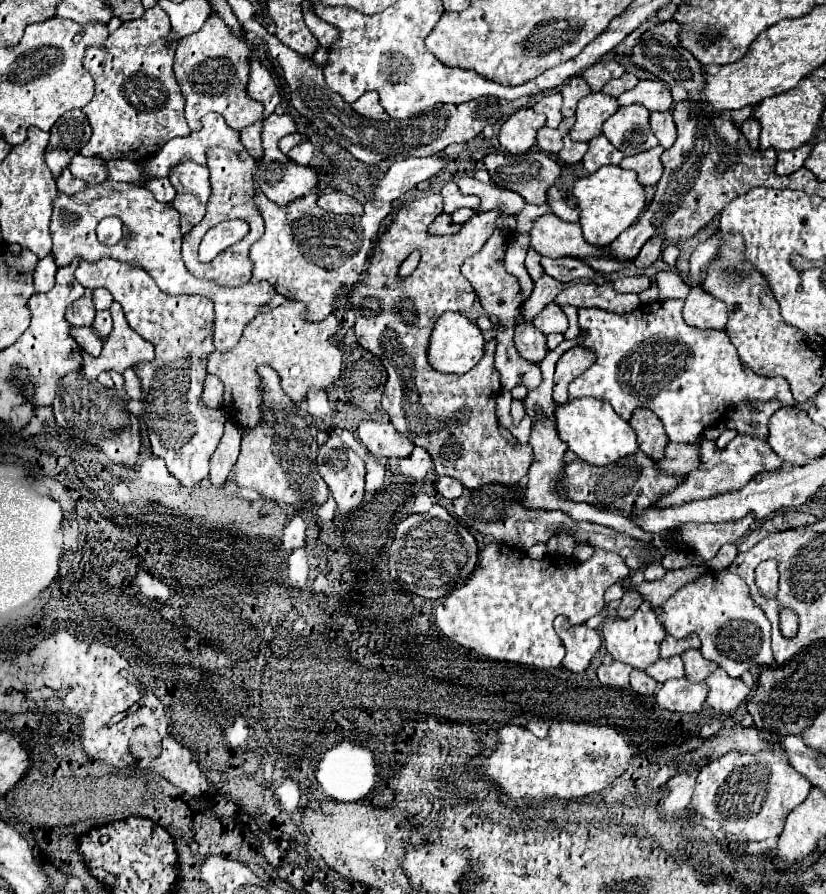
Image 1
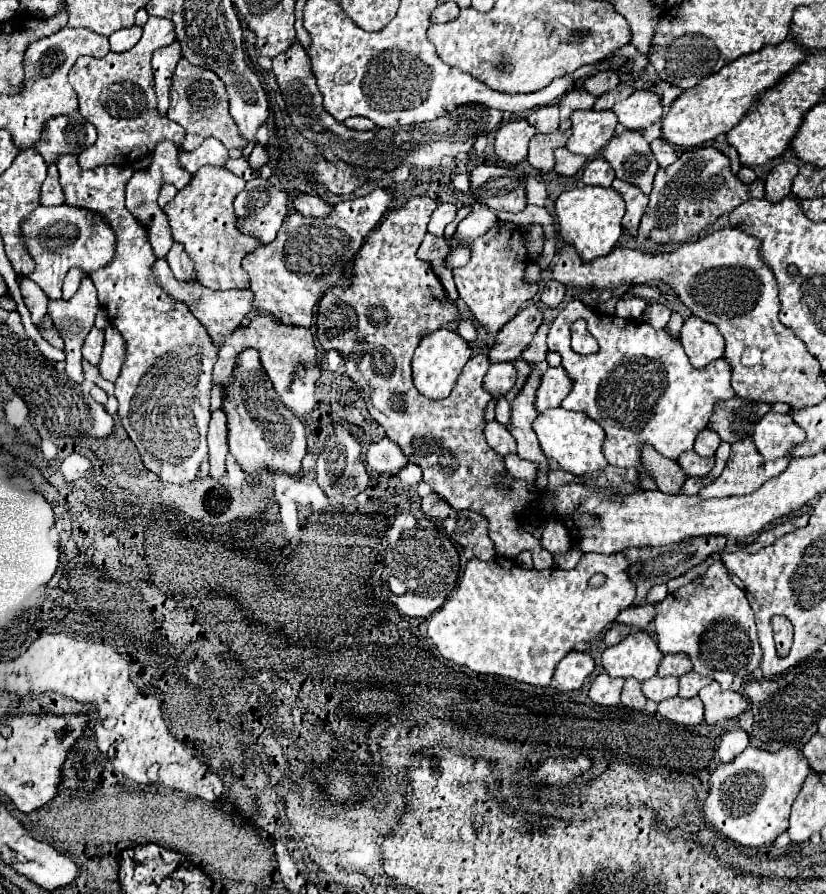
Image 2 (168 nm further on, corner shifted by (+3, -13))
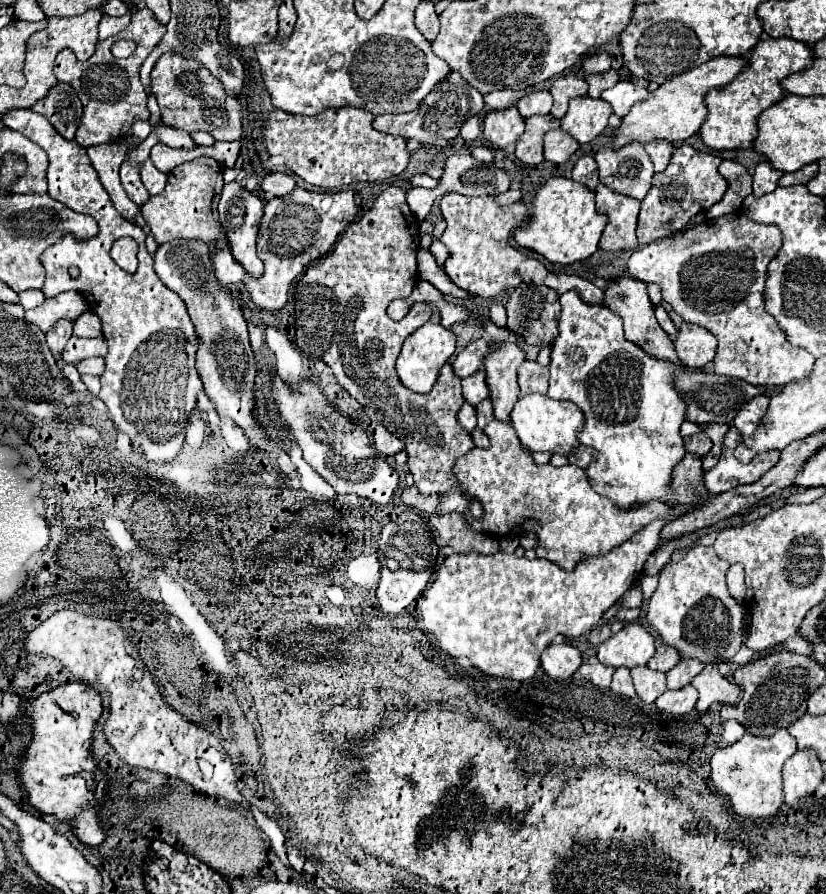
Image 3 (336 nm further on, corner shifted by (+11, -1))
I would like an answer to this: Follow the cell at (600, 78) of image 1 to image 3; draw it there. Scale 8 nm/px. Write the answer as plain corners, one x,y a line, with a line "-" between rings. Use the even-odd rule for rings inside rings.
596,52
588,56
588,60
584,62
584,76
600,74
600,72
606,72
608,68
610,68
610,56
606,52

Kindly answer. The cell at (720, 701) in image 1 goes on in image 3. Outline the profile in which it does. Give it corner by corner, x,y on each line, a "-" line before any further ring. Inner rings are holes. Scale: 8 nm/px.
704,668
694,680
692,686
698,690
698,702
696,702
696,710
706,712
716,704
736,704
740,702
740,694
742,690
728,682
724,676
718,674
718,670
712,668

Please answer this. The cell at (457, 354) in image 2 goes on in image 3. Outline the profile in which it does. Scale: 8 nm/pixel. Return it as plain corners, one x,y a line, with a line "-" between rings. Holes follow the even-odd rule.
426,322
424,326
420,326
414,334
410,334
404,340
402,352
396,360
396,370
398,370
398,378
400,382
410,388
412,392
420,392
426,394
432,390
432,386
436,384
438,372
440,368
450,360
450,356
456,350
456,334
448,328
444,328
442,324
436,322

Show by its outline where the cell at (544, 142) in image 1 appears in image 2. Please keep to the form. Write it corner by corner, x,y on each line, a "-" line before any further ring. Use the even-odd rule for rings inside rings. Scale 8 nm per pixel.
556,130
552,134
536,134
530,140
530,150
528,150
528,162
532,168
548,172
554,168
554,150
564,146
566,140
570,138
570,132

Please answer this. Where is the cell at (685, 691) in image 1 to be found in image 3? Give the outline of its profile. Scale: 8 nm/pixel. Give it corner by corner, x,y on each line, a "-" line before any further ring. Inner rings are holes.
684,686
680,690
666,690
662,696
656,698
656,708
668,714
688,714
696,706
698,692
694,686

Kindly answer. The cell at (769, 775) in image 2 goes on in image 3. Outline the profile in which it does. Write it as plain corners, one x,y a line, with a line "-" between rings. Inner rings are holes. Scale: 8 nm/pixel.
778,730
774,736
768,738
760,738
760,736
752,736
752,734
744,734
742,740
738,740
732,746
726,748
718,748
710,760
712,766
712,784
716,790
720,790
720,794
724,794
726,798
730,798
730,806
736,812
736,818
748,818
748,820
758,820
758,818
770,818
778,812
778,808
782,806
782,766
784,762
796,754
796,738
792,738
788,734
788,730

